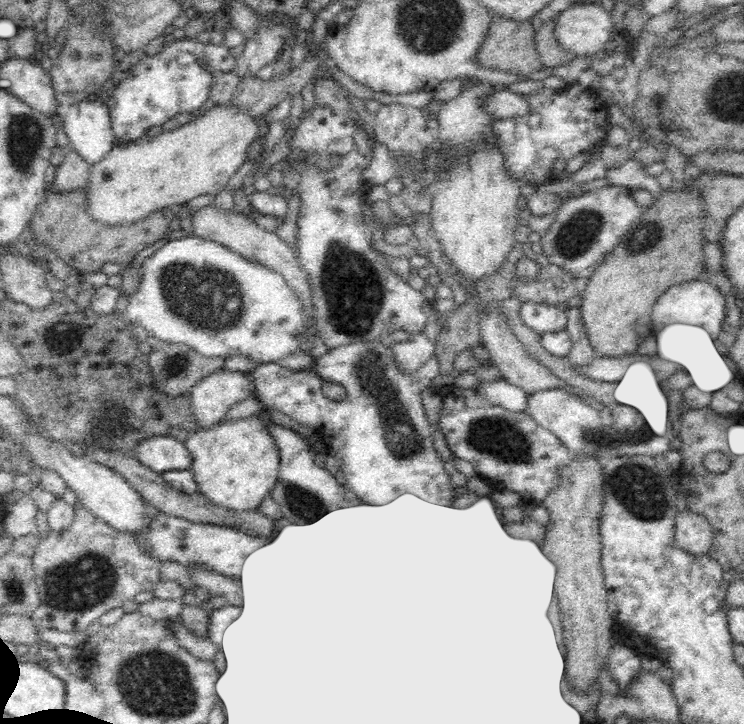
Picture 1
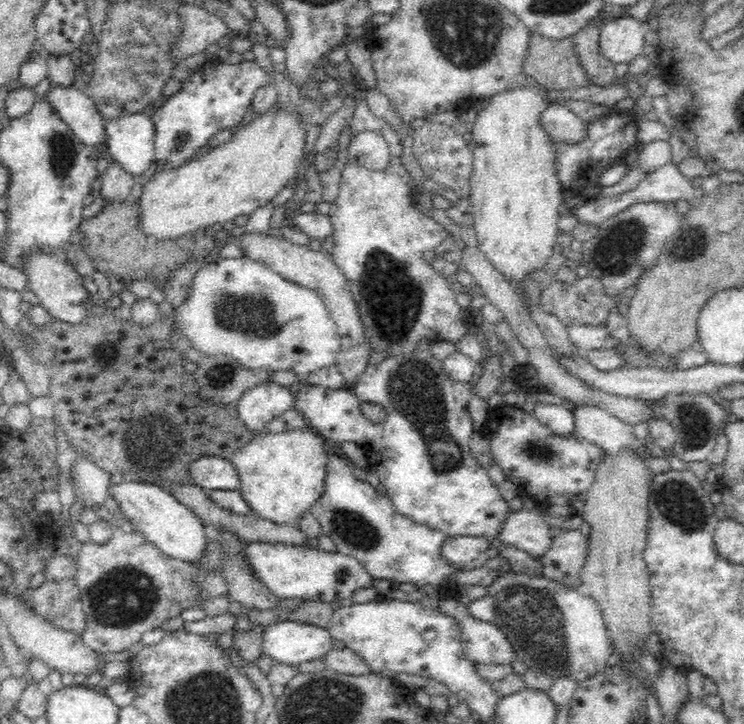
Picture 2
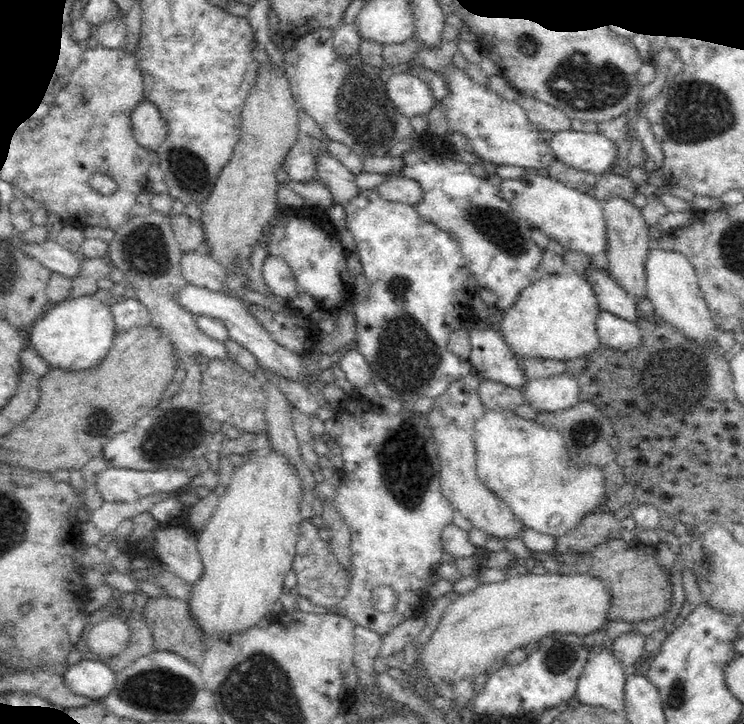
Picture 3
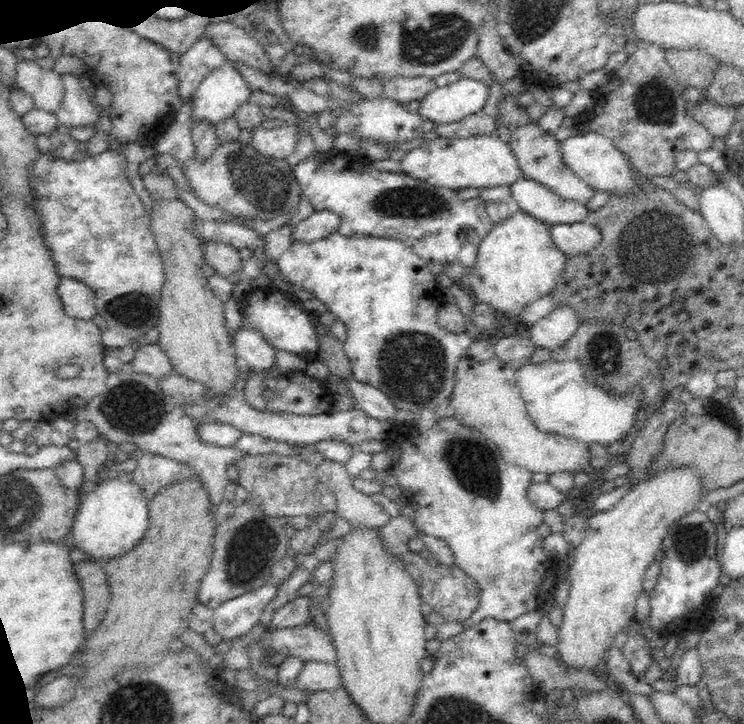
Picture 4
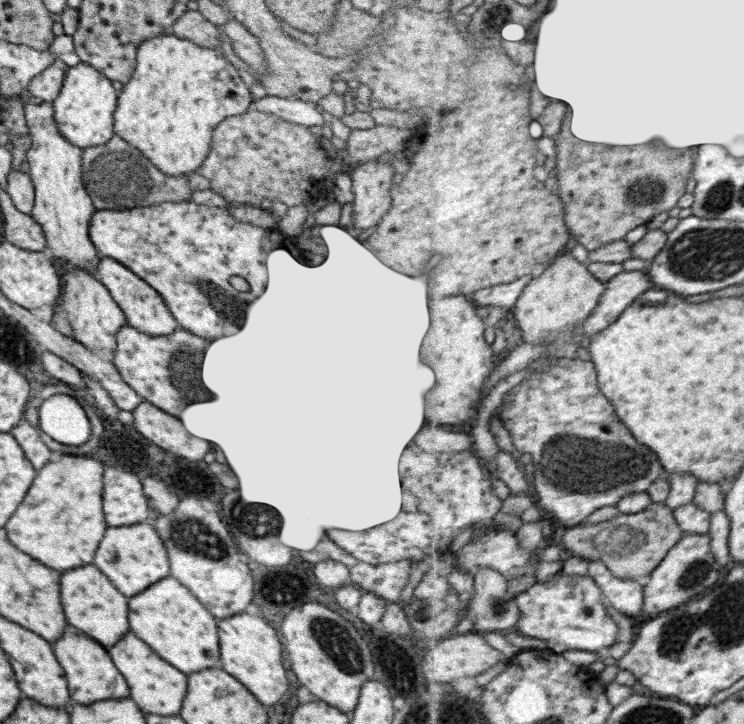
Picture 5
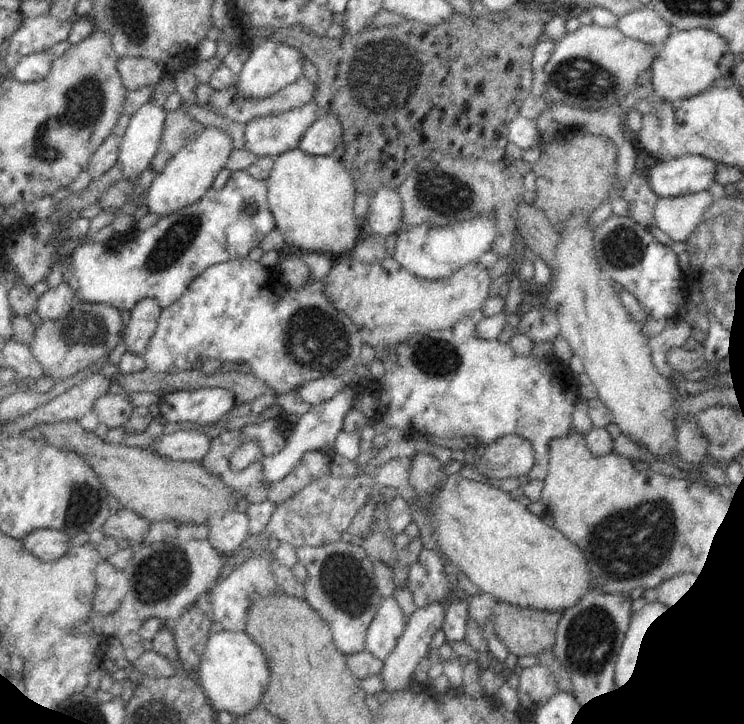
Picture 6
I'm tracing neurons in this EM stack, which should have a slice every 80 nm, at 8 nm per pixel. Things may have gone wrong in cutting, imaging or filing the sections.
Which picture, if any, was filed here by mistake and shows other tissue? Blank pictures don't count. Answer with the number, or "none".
5

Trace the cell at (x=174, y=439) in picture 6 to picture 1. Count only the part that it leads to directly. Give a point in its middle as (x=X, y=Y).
(x=510, y=397)

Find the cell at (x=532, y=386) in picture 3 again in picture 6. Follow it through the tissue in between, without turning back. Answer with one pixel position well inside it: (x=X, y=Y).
(x=382, y=215)

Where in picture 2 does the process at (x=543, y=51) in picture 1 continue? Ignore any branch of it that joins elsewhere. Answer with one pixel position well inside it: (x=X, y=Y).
(x=600, y=70)

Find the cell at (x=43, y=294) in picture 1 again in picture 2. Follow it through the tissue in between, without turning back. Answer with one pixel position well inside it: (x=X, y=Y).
(x=59, y=289)

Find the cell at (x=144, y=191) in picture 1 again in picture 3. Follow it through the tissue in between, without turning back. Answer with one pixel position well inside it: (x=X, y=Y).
(x=481, y=627)

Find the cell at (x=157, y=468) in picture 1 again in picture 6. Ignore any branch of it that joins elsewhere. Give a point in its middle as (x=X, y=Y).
(x=321, y=138)

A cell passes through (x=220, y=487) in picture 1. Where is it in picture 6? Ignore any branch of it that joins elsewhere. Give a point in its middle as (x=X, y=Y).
(x=310, y=198)

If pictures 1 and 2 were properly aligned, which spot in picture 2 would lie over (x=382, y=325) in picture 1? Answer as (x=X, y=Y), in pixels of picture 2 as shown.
(x=423, y=343)

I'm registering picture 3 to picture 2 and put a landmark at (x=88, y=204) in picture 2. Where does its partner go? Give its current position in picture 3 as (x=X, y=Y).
(x=669, y=627)

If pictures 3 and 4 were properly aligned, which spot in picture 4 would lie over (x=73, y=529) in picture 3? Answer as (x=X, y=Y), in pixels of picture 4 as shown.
(x=211, y=679)

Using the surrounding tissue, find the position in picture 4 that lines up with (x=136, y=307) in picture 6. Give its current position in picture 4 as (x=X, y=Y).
(x=317, y=215)

